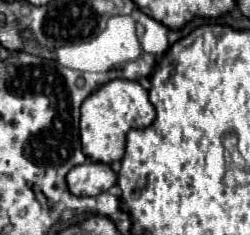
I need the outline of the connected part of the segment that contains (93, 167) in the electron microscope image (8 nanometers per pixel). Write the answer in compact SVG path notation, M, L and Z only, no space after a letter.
M87 160L85 164L71 168L67 184L75 196L97 196L117 184L117 174L109 164Z

